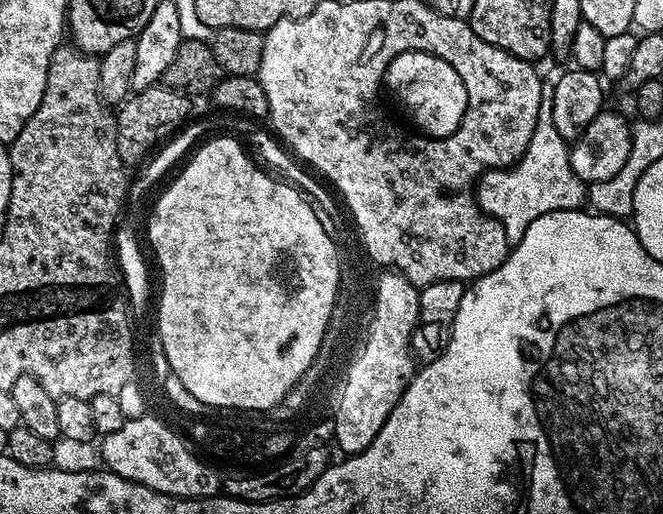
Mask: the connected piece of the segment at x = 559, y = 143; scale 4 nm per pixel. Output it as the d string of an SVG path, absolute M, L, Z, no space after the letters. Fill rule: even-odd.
M546 82L542 88L538 122L522 158L511 168L493 168L491 172L484 173L474 189L480 209L503 223L512 242L520 239L520 234L526 231L530 222L534 222L534 218L571 208L580 210L586 204L586 185L570 166L570 144L554 126L552 102L552 84Z

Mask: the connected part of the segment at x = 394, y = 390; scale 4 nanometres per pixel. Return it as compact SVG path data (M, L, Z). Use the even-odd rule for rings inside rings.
M384 270L375 278L376 302L371 305L370 319L367 321L368 337L360 348L360 353L346 368L334 417L336 424L336 444L344 454L364 452L370 442L382 430L390 418L397 402L408 389L414 375L412 355L412 335L418 322L420 309L420 289L412 284L401 272Z

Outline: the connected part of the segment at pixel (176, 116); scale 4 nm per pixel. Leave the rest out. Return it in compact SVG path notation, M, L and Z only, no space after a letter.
M153 86L141 92L132 92L115 113L118 154L126 166L143 165L167 141L189 123L192 112L191 95L167 86Z

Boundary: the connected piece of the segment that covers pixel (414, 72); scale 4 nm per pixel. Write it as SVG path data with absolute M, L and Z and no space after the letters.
M429 52L398 54L398 58L394 58L394 62L388 67L386 88L404 103L405 110L420 127L417 129L429 138L452 136L468 109L466 86L458 70L454 70L450 62Z

